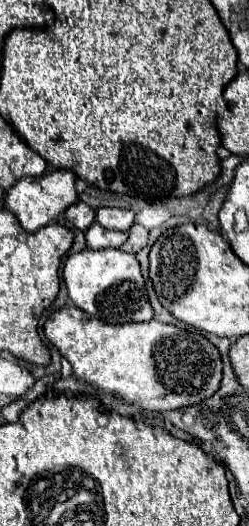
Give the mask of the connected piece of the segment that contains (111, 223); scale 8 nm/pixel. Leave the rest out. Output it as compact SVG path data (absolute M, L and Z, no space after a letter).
M99 207L95 211L95 221L113 231L129 231L131 225L135 223L135 215L133 215L133 211L125 211L125 209Z

